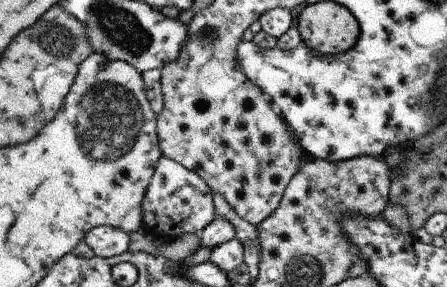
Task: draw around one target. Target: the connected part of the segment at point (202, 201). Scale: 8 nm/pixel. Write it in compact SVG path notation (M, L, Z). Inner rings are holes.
M164 155L156 165L148 192L145 192L141 212L144 212L142 228L153 238L162 237L164 240L201 232L216 218L213 192L209 185L201 180L198 173Z

